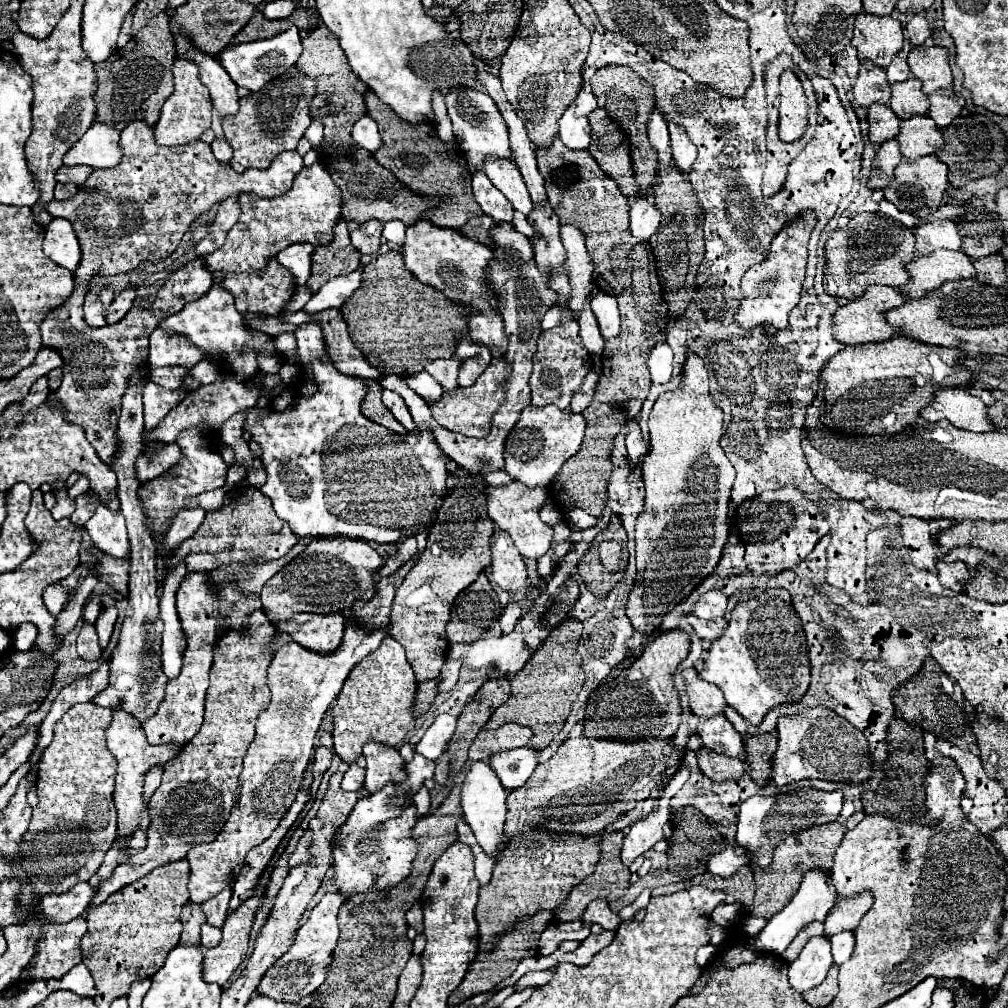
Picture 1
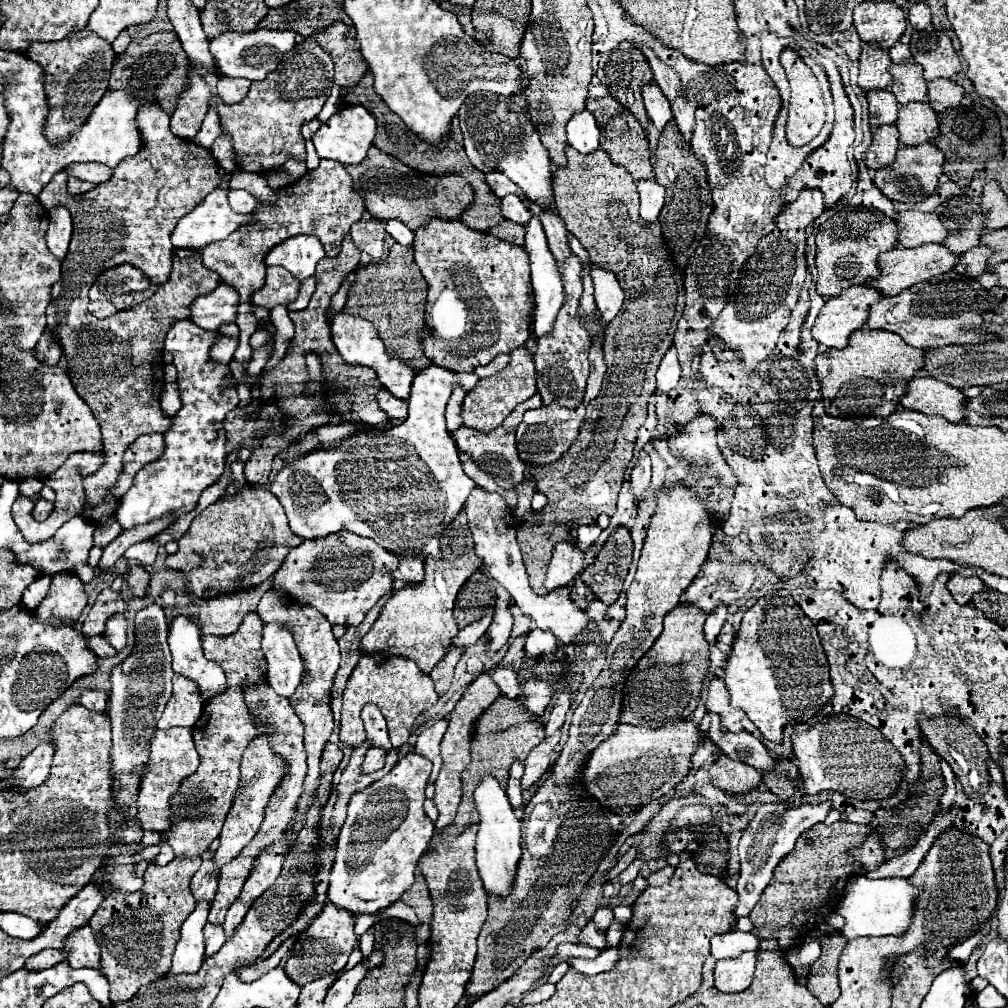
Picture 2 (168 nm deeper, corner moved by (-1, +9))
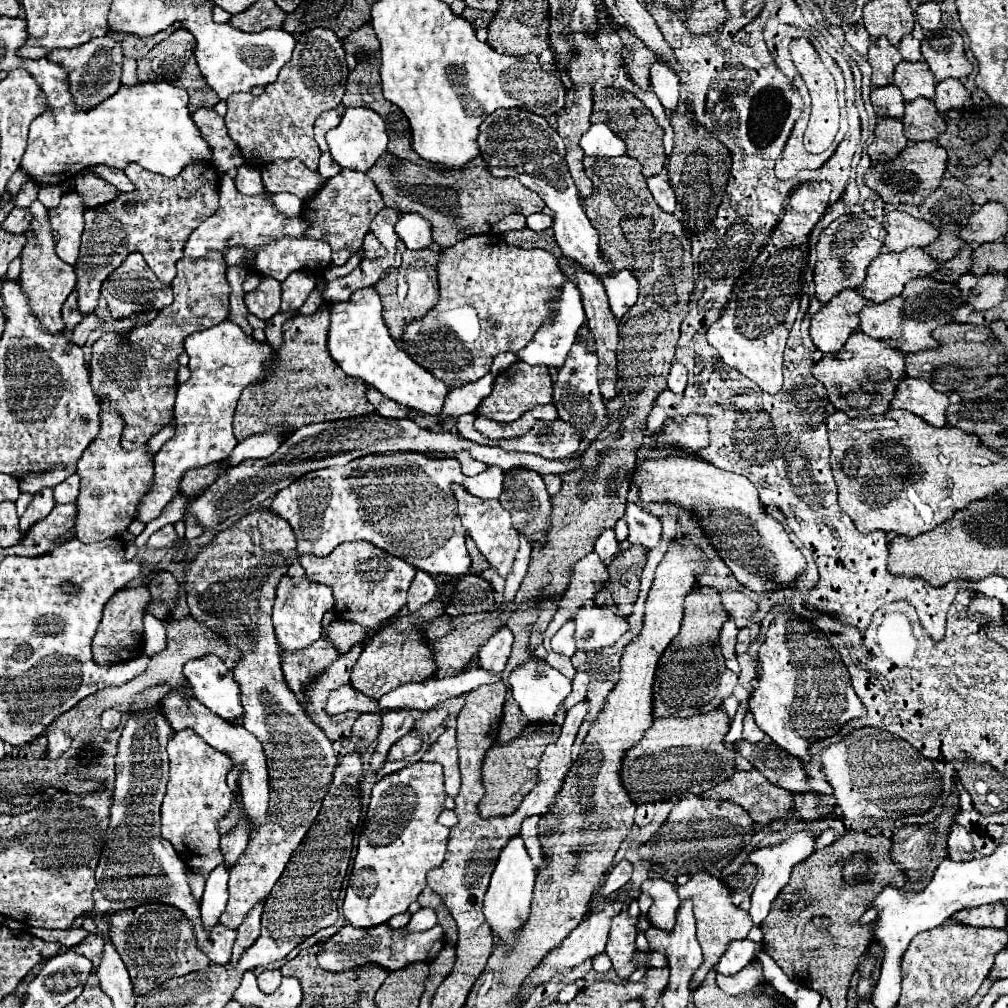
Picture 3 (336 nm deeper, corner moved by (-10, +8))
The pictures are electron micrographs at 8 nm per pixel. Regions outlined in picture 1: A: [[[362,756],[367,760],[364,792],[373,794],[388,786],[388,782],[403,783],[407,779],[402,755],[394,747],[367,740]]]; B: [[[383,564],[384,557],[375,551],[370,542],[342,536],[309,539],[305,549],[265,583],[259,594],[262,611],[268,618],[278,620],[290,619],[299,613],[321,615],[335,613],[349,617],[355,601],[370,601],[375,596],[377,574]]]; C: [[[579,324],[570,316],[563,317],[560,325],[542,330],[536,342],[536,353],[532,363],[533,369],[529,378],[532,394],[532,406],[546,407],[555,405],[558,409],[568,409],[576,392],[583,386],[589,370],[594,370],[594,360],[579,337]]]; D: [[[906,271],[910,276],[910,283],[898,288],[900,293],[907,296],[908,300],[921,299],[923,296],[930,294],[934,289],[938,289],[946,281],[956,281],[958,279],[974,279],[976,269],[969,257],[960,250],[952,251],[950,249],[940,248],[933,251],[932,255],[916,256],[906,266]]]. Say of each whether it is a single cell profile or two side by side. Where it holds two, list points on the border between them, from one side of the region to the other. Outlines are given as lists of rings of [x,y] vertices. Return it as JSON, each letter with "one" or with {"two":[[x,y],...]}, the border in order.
{"A":"one","B":"one","C":"one","D":"one"}

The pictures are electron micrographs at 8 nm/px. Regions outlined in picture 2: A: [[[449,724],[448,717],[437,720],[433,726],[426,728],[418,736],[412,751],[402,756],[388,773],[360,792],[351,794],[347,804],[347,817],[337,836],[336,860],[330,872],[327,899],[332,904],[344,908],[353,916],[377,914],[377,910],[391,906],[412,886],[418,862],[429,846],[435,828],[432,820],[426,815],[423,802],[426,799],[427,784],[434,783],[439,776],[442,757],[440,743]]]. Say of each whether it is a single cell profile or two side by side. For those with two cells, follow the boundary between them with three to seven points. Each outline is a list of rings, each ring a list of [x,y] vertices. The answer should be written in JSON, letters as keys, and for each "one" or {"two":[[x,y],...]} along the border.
{"A":{"two":[[412,750],[423,755],[432,764],[429,782]]}}

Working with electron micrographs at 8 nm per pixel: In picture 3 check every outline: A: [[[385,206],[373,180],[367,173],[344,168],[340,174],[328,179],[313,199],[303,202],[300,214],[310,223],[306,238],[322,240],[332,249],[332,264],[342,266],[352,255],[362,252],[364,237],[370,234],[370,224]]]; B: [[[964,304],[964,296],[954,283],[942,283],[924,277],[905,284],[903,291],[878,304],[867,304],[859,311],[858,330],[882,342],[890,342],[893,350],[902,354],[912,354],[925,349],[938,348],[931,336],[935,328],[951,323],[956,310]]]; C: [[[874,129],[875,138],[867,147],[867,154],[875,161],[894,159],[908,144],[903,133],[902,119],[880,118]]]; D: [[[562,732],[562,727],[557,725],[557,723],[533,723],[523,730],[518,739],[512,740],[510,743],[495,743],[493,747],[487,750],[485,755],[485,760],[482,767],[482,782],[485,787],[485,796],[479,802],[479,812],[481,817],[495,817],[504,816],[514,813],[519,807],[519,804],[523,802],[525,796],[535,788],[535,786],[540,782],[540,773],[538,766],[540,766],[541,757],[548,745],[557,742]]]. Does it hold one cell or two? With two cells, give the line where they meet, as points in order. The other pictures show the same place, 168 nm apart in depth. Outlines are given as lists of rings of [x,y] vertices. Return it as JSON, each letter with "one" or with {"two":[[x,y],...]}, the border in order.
{"A":"one","B":"one","C":"one","D":"one"}

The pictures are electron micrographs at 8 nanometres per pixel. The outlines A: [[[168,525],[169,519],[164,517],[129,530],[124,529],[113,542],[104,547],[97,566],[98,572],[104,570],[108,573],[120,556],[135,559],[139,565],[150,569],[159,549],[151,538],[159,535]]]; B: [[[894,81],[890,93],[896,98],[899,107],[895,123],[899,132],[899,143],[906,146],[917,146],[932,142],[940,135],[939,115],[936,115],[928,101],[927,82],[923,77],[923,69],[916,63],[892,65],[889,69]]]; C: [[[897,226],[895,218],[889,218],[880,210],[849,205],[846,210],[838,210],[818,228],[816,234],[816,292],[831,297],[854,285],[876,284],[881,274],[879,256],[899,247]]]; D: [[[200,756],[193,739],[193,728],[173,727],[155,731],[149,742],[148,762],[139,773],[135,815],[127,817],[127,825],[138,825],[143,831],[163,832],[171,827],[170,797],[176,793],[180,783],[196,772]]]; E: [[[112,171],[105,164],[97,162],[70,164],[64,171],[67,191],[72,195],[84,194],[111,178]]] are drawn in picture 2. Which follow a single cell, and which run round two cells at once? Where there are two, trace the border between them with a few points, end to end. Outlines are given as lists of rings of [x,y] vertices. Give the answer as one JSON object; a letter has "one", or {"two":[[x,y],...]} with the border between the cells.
{"A":{"two":[[150,540],[143,539],[137,541],[126,551],[126,555]]},"B":{"two":[[928,102],[910,101],[900,106]]},"C":"one","D":"one","E":{"two":[[66,176],[71,175],[84,179],[94,185]]}}

